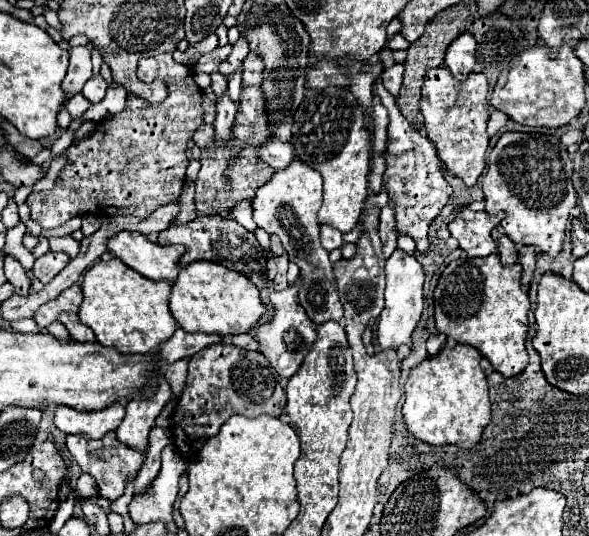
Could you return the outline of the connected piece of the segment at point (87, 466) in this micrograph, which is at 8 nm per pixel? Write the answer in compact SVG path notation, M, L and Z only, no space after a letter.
M107 432L103 436L103 440L87 440L87 446L81 446L81 436L67 436L67 448L71 452L71 456L77 460L77 464L81 466L83 472L89 472L97 486L99 486L99 494L107 500L117 500L123 492L127 482L131 482L131 478L137 476L141 464L143 464L143 452L135 450L131 446L125 446L123 442L117 440L115 432Z

